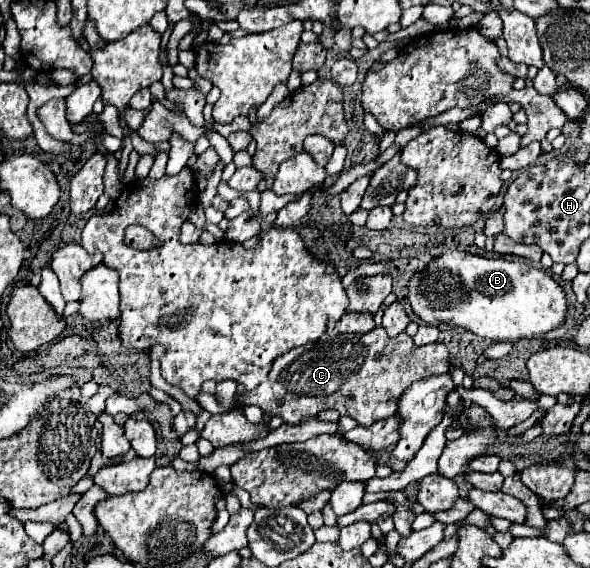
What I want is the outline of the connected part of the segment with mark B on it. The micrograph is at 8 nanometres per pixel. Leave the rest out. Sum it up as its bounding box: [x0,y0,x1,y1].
[408,250,566,340]

